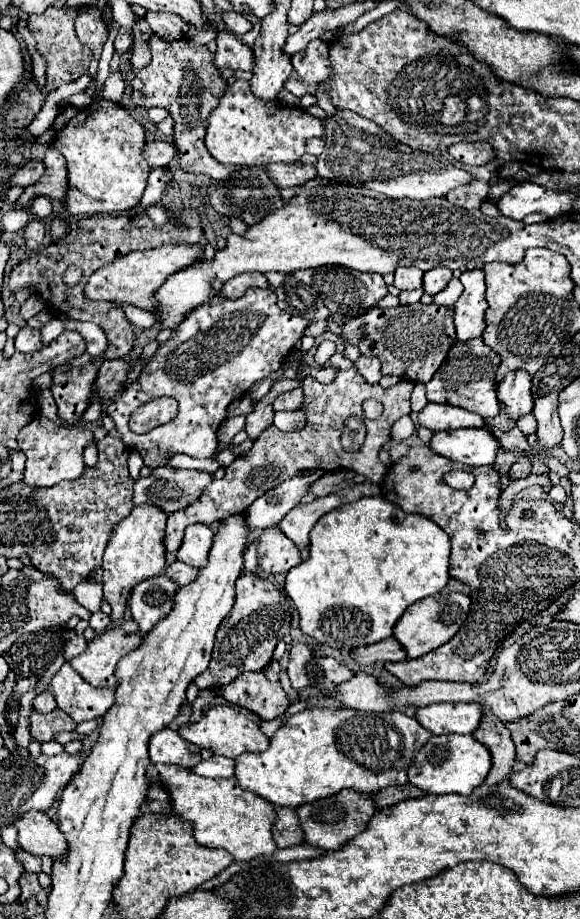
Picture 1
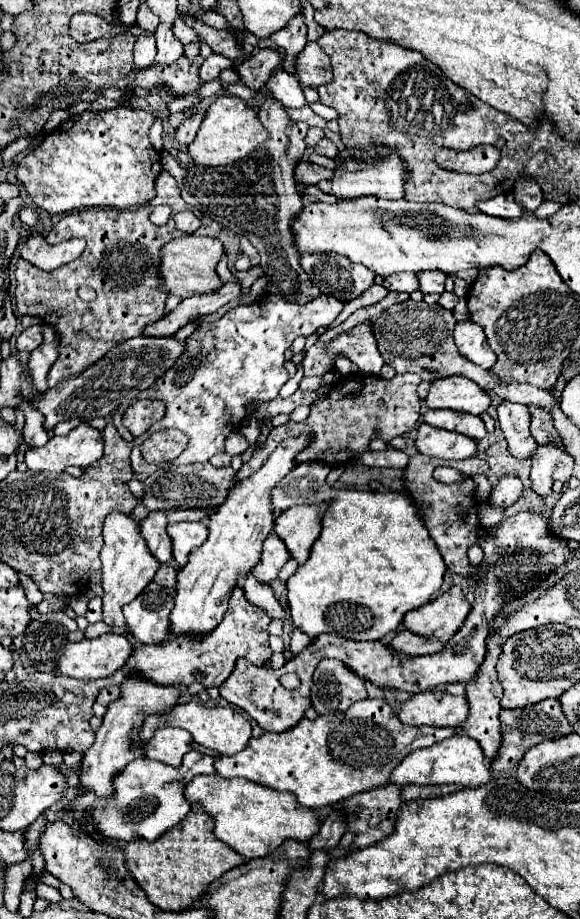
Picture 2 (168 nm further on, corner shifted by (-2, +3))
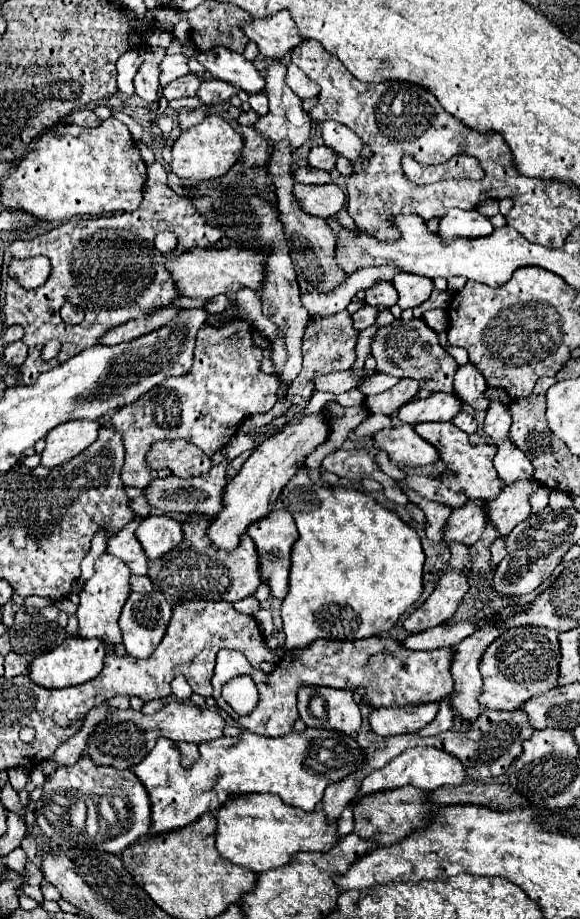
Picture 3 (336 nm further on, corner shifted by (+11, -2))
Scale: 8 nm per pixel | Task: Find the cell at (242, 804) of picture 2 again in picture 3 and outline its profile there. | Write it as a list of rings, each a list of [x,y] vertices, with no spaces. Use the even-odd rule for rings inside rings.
[[[238,795],[230,801],[226,801],[218,815],[218,833],[216,833],[216,847],[220,851],[222,857],[226,857],[228,861],[232,861],[234,865],[242,865],[254,873],[264,873],[276,867],[282,867],[290,861],[292,855],[296,855],[298,851],[330,851],[336,843],[338,843],[338,829],[336,823],[328,823],[328,817],[322,809],[318,811],[302,811],[302,809],[294,809],[290,805],[284,805],[282,799],[278,799],[276,795]]]

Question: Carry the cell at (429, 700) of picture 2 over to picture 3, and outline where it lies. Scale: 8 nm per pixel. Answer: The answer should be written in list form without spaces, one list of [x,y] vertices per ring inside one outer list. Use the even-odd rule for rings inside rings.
[[[436,703],[416,705],[416,707],[392,707],[392,709],[374,709],[370,713],[370,727],[376,735],[398,735],[398,733],[416,733],[426,727],[438,713]]]

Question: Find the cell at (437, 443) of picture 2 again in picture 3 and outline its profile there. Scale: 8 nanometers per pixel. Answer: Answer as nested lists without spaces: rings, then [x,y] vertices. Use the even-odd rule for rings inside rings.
[[[406,423],[374,433],[372,441],[376,449],[386,451],[388,457],[400,465],[420,467],[438,461],[438,451],[434,451],[434,447],[418,437],[414,427]]]

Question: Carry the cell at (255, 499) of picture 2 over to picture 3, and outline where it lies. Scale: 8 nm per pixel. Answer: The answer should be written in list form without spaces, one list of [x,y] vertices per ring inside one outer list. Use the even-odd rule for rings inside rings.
[[[304,413],[298,421],[288,423],[282,431],[266,439],[260,447],[252,451],[248,461],[242,465],[240,473],[228,481],[224,491],[224,509],[216,515],[208,529],[208,537],[218,549],[234,549],[240,541],[240,535],[246,533],[246,527],[274,509],[274,503],[280,491],[288,485],[288,481],[296,475],[296,471],[304,465],[306,457],[322,445],[330,435],[330,425],[324,413]]]

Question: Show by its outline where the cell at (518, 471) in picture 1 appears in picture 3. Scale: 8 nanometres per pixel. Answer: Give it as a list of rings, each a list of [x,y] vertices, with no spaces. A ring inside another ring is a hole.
[[[474,499],[460,509],[454,509],[446,521],[442,539],[446,545],[462,543],[472,547],[486,527],[486,511],[482,511],[482,501]]]

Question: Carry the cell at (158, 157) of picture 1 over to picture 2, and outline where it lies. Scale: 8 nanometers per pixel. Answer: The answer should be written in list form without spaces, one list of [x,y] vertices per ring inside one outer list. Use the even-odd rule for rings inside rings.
[[[195,112],[195,114],[187,116],[185,122],[175,132],[175,142],[179,146],[189,146],[189,142],[195,138],[195,134],[197,134],[197,130],[201,126],[201,120],[203,120],[203,112]]]

